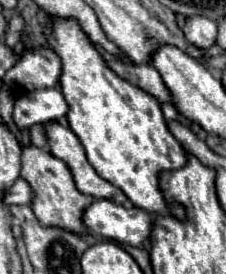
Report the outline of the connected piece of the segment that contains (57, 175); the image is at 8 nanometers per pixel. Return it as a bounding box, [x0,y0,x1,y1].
[20,144,94,232]

